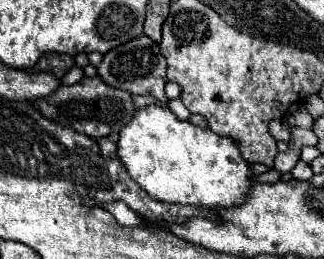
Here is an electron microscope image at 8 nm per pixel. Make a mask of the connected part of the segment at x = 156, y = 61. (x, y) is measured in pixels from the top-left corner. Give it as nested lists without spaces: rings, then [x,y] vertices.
[[[143,34],[141,38],[135,38],[133,42],[127,42],[125,46],[117,46],[117,50],[109,50],[109,54],[105,54],[101,64],[97,66],[97,74],[111,88],[119,88],[129,94],[151,94],[155,100],[167,102],[165,68],[167,68],[165,58],[161,56],[159,46]]]

